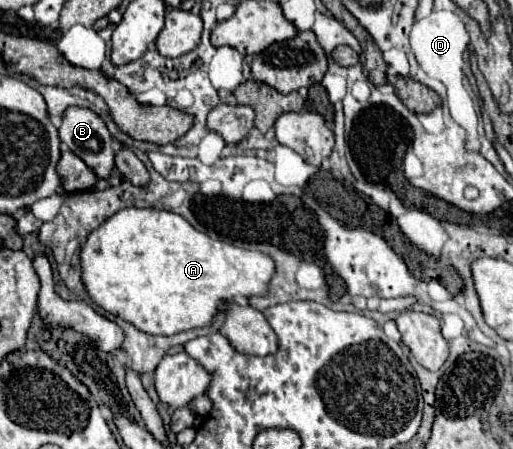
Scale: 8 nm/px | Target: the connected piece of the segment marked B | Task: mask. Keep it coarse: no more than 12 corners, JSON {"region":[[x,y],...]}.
{"region":[[79,106],[63,112],[61,142],[99,178],[113,168],[103,118]]}

